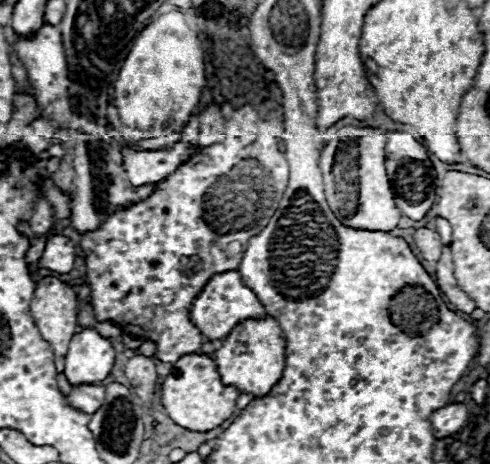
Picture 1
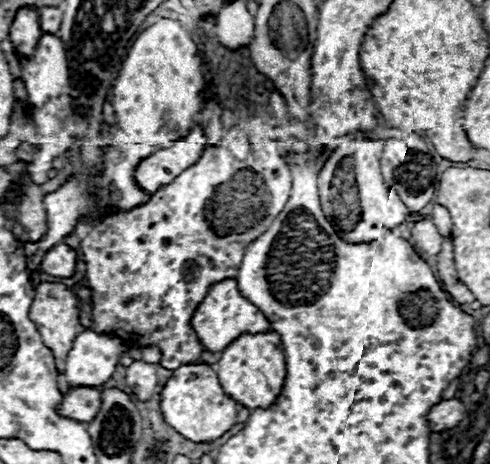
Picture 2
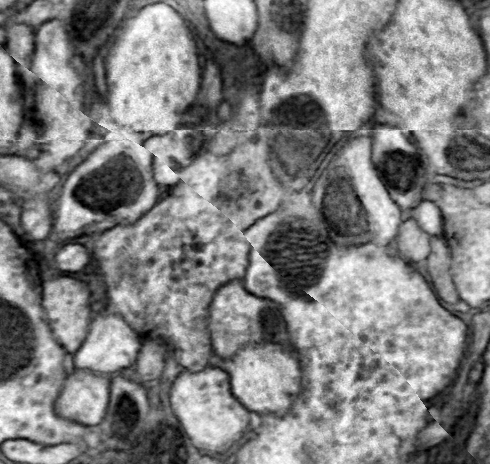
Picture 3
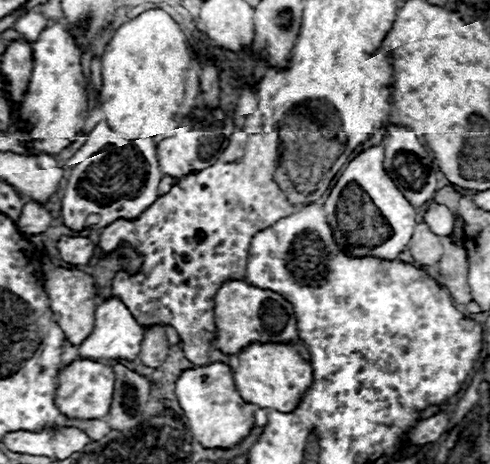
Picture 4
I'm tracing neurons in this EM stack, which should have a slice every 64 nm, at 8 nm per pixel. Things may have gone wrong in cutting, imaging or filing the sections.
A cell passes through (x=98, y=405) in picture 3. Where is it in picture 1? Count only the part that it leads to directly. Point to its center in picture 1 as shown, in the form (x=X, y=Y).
(x=86, y=398)

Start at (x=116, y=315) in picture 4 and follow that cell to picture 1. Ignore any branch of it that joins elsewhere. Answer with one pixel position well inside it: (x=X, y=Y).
(x=89, y=359)

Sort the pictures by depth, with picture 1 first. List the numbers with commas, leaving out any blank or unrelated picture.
1, 2, 3, 4

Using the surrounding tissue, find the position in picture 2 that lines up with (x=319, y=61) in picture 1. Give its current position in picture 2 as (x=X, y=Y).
(x=317, y=69)

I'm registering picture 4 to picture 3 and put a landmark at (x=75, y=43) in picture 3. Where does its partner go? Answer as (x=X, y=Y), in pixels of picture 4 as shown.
(x=73, y=51)

